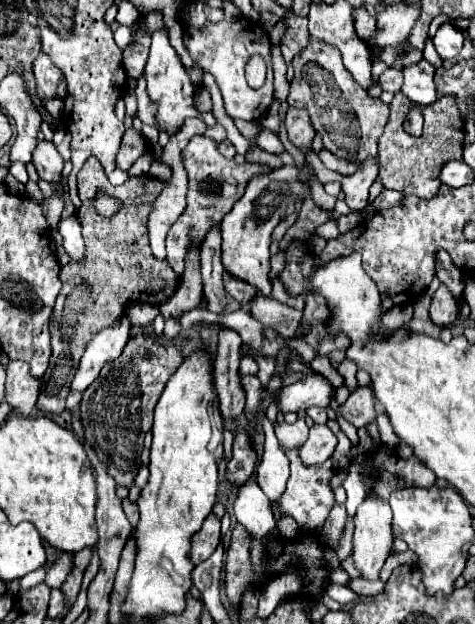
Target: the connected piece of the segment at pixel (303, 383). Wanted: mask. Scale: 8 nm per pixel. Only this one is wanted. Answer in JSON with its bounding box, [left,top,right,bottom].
[280,374,332,412]

